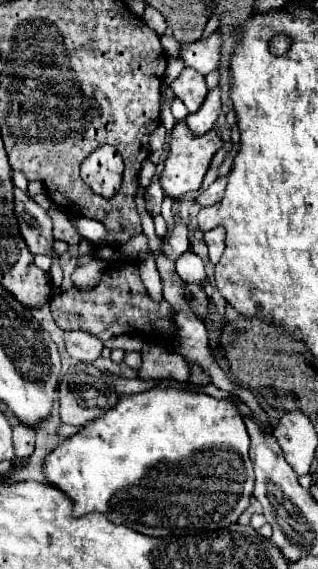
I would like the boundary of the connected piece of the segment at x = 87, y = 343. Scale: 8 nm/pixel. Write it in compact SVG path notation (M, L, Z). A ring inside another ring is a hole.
M65 331L65 349L77 361L95 361L101 355L103 343L85 331Z

